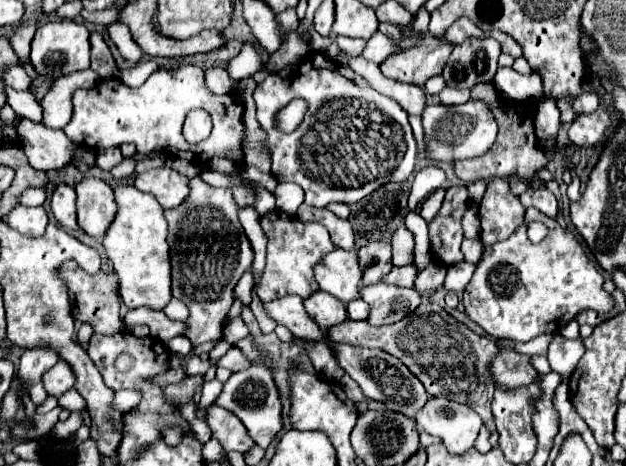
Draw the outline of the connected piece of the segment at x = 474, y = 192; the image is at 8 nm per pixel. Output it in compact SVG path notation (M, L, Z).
M484 181L468 183L468 185L466 185L466 189L468 189L468 205L478 205L478 201L480 201L480 199L482 199L482 195L484 195L486 183L484 183Z

